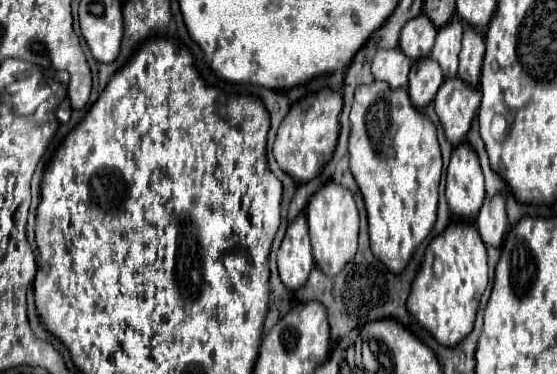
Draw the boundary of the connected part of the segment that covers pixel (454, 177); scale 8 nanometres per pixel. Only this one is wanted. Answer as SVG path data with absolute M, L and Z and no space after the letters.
M470 143L456 145L452 151L452 159L446 173L446 199L450 211L458 217L476 217L482 201L486 197L484 191L484 175L480 169L478 155L470 147Z

